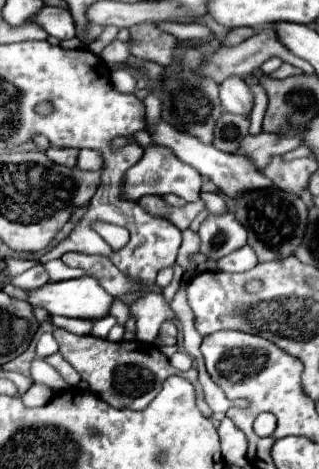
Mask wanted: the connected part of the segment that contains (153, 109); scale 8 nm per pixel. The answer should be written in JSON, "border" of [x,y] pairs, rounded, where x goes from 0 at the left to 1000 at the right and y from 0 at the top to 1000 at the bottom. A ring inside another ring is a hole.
{"border":[[[473,198],[451,213],[451,222],[461,228],[461,258],[480,271],[505,254],[505,213],[489,198]]]}

